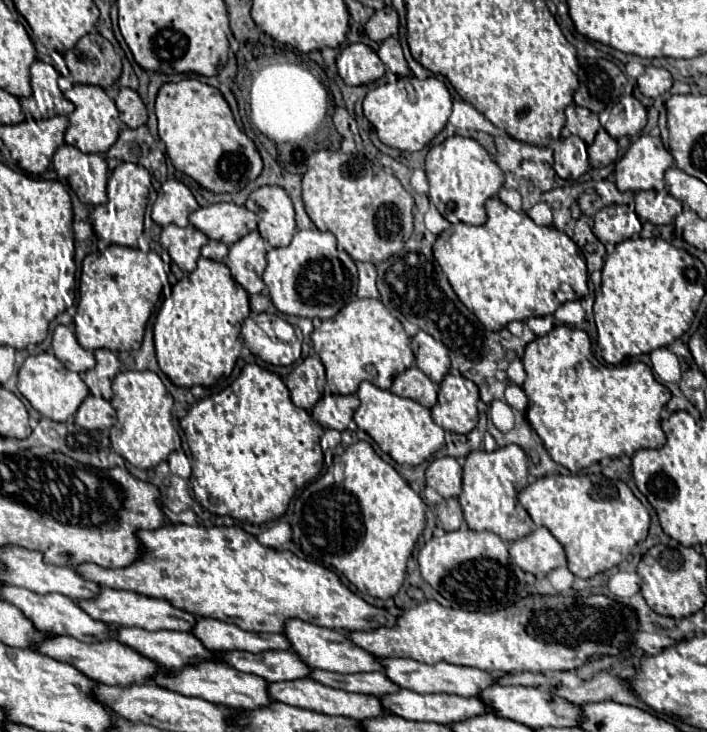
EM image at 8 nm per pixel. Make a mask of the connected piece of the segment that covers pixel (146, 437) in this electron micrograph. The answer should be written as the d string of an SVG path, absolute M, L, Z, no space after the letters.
M123 371L113 379L113 399L111 399L113 409L117 411L117 423L111 427L111 447L115 453L119 453L123 459L127 459L133 467L139 469L151 469L157 467L161 461L165 461L173 451L181 449L180 437L173 429L171 423L171 407L173 407L173 397L153 371Z

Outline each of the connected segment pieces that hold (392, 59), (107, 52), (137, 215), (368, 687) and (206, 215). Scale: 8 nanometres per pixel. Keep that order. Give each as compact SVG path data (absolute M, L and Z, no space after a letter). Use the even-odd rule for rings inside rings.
M389 37L385 39L381 45L379 45L379 51L377 51L379 59L385 63L385 67L395 73L395 75L409 75L409 65L403 57L403 49L401 49L401 43L395 39L395 37Z
M97 31L81 37L73 49L65 55L65 63L71 77L83 85L97 85L101 89L111 87L121 75L121 59L113 45Z
M121 163L117 165L117 169L110 174L107 183L107 197L109 201L105 205L98 205L91 211L91 227L95 235L107 243L107 245L123 245L123 247L137 247L137 237L143 233L143 215L145 215L145 207L149 201L149 189L151 189L151 177L149 171L141 165L133 165L133 163Z
M311 669L307 677L313 681L319 681L321 685L351 691L351 693L361 693L361 695L385 693L385 689L389 689L389 693L393 693L393 689L399 689L397 685L389 685L389 681L385 681L385 677L381 677L381 671L343 675L343 673L323 671L323 669Z
M217 203L193 211L189 215L189 223L203 231L209 239L233 245L241 237L257 229L259 217L245 207L233 203Z

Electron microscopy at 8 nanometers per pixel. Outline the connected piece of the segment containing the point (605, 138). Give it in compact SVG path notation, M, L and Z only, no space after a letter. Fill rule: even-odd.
M599 129L595 141L587 147L587 153L591 167L607 167L617 159L617 141L609 137L605 129Z

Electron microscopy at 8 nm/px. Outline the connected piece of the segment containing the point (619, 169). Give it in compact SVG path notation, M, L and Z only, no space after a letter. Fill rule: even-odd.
M641 135L615 163L615 185L619 191L661 191L663 175L673 165L673 157L659 137Z

